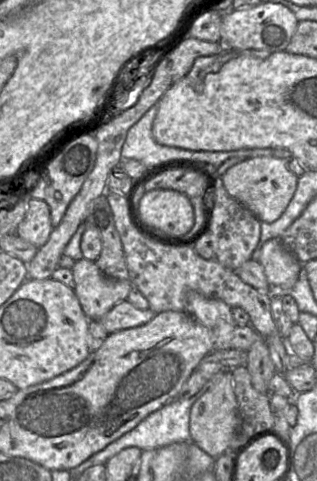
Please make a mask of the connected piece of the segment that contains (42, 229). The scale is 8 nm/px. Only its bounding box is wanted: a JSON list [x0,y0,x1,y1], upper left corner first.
[16,199,52,249]

